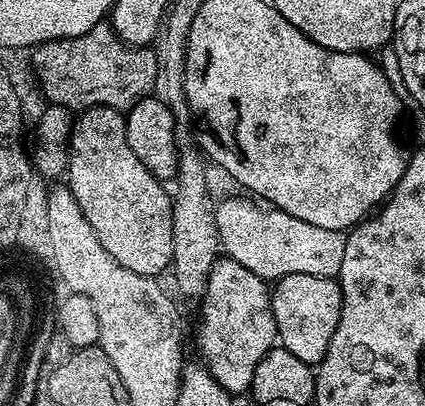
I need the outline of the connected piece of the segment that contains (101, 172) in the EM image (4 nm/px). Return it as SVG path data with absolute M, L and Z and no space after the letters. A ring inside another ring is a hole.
M88 106L73 119L70 131L68 185L72 196L76 196L76 204L80 204L80 212L84 212L100 244L104 244L108 256L112 256L116 264L128 268L128 272L154 278L165 266L167 269L173 263L172 194L162 187L165 185L159 178L152 176L152 172L148 172L144 164L140 164L140 160L136 160L136 152L128 148L126 116L123 111L107 106Z

